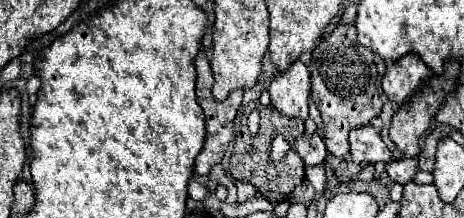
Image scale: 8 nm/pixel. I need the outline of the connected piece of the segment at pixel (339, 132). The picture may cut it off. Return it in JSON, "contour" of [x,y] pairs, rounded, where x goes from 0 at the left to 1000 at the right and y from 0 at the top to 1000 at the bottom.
{"contour":[[[728,115],[690,188],[685,225],[677,225],[664,317],[672,353],[672,472],[690,500],[703,573],[703,683],[711,711],[750,720],[754,592],[797,573],[797,555],[823,518],[823,454],[810,408],[815,326],[806,243],[772,197],[763,115]]]}

